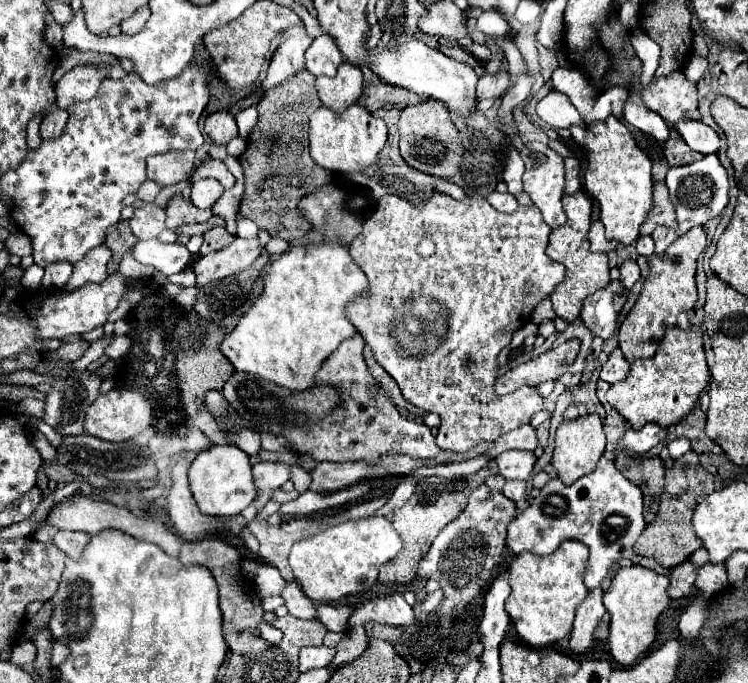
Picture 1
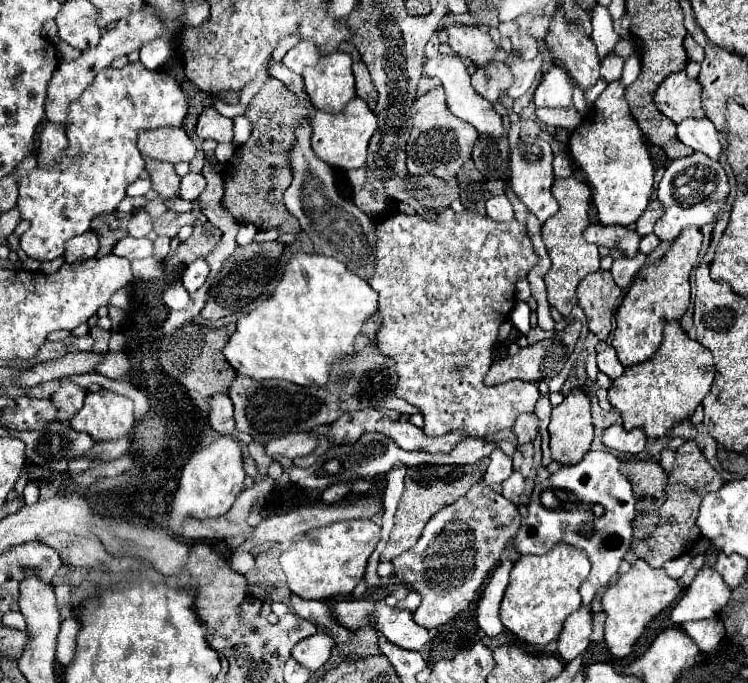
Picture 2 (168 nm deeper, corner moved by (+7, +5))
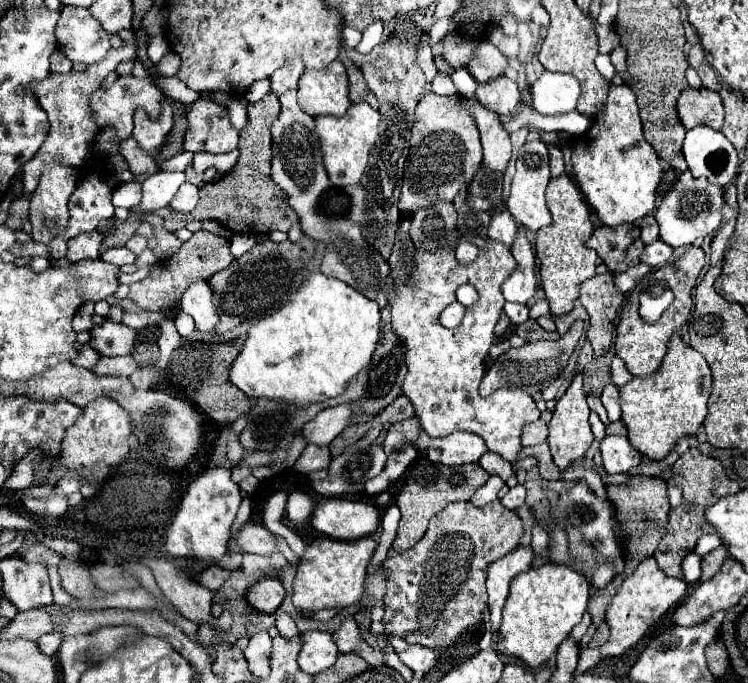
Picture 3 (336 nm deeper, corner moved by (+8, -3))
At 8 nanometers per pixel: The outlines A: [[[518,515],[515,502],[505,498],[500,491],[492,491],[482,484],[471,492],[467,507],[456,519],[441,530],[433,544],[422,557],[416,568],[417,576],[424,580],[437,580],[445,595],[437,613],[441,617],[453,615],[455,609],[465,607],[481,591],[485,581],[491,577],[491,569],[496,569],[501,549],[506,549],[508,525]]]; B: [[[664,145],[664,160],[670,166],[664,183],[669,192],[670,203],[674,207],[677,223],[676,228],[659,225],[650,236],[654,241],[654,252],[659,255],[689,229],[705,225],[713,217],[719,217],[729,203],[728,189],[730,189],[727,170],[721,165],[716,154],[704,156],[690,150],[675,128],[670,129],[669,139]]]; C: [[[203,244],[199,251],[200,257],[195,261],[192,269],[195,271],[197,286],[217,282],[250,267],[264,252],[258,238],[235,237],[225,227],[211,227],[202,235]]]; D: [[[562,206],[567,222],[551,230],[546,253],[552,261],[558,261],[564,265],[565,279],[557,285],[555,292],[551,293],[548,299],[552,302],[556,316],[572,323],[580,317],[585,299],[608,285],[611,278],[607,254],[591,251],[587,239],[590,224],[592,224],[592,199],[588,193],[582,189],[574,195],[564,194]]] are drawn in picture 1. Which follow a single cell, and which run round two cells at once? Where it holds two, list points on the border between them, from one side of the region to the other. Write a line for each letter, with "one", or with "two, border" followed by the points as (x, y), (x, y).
A: one
B: two, border (703, 157), (687, 164), (670, 167)
C: two, border (235, 237), (228, 245), (200, 256)
D: one

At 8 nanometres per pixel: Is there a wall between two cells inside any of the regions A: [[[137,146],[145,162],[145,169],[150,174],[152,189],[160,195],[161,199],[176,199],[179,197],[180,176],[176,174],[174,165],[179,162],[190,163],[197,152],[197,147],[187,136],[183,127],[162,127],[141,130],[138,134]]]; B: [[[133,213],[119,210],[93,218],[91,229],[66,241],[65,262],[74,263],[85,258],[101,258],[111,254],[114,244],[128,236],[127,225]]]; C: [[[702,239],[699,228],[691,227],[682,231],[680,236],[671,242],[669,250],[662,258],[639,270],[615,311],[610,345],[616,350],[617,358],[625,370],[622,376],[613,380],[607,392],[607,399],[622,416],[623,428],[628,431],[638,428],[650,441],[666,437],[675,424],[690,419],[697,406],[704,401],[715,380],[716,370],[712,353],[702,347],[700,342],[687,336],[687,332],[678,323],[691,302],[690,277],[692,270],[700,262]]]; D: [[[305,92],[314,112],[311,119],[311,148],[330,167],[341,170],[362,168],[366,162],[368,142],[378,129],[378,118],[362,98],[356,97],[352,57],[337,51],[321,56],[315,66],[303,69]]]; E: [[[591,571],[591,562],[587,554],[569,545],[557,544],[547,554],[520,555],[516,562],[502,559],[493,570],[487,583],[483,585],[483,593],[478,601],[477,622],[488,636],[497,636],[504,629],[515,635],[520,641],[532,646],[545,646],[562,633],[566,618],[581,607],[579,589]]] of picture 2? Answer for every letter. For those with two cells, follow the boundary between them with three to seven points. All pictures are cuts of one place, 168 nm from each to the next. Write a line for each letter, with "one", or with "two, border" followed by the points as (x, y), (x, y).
A: two, border (143, 156), (148, 155), (154, 159), (169, 161), (173, 165)
B: two, border (91, 228), (98, 238), (98, 248), (95, 256)
C: two, border (677, 321), (673, 319), (665, 324), (661, 343), (650, 357), (625, 367)
D: two, border (355, 97), (337, 112), (324, 111), (322, 109), (314, 111)
E: two, border (515, 562), (510, 570), (498, 613), (501, 624), (505, 628)

